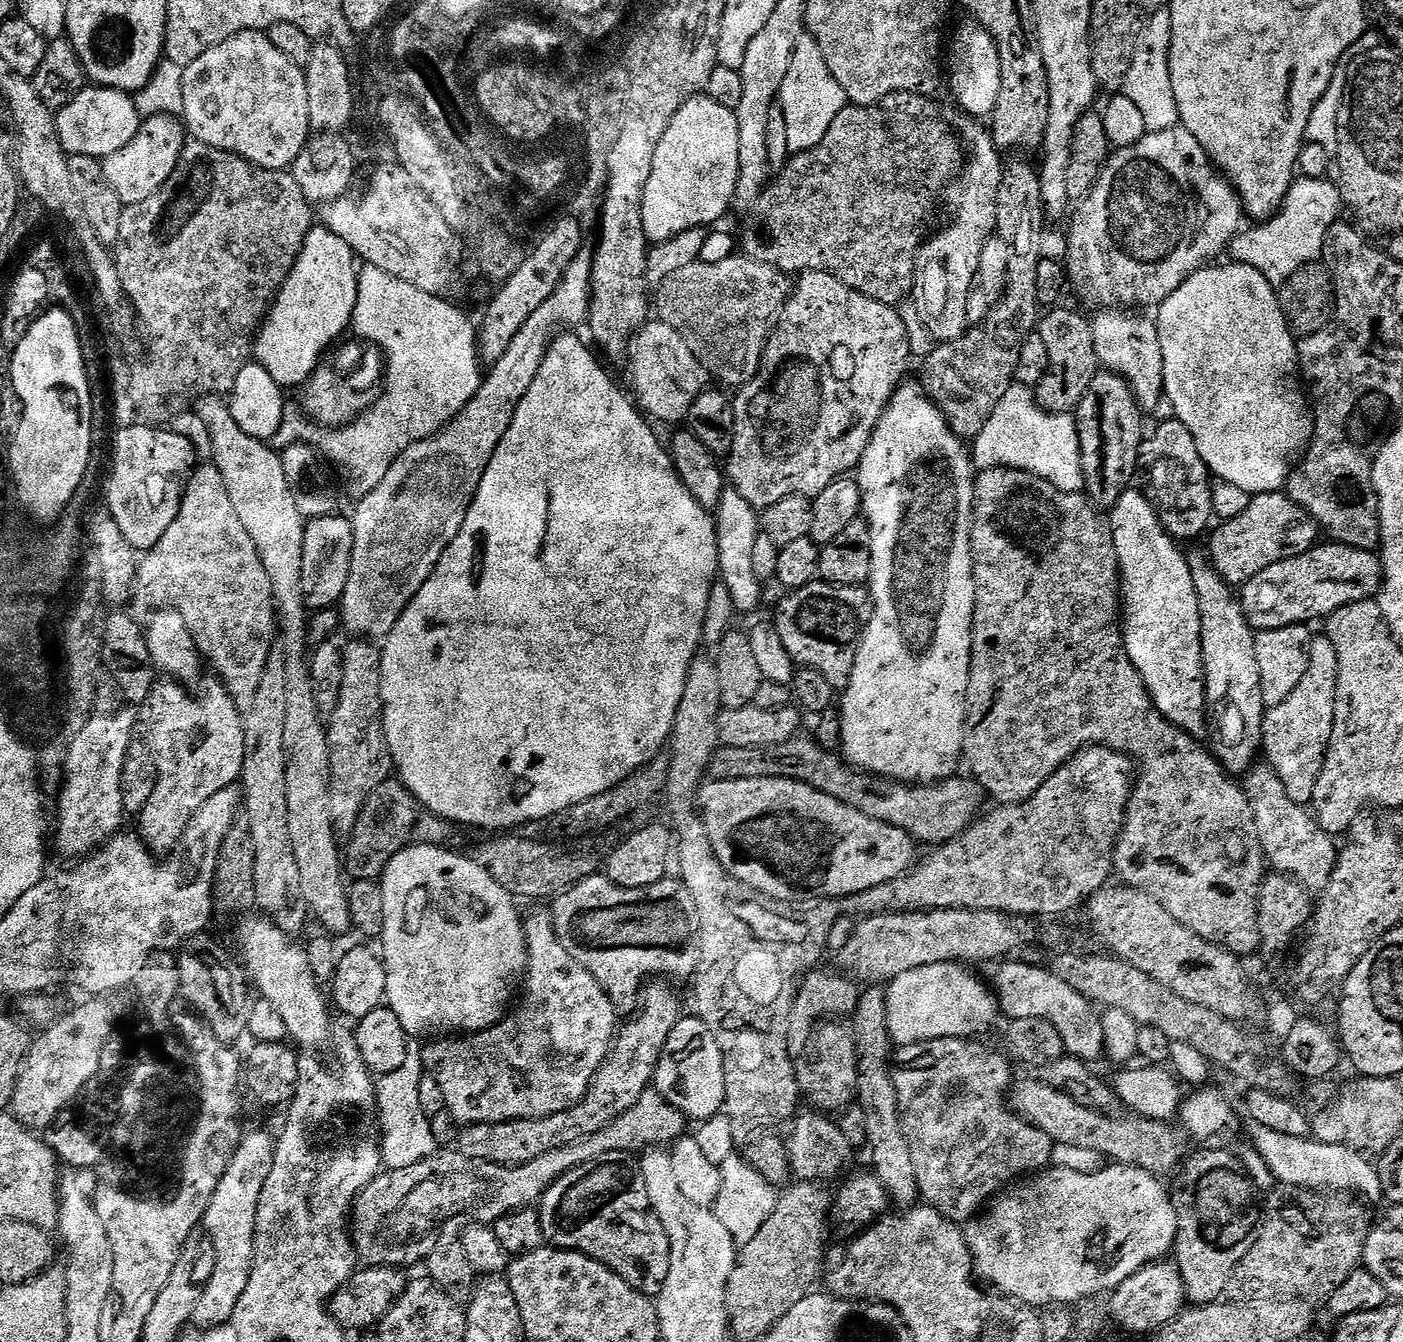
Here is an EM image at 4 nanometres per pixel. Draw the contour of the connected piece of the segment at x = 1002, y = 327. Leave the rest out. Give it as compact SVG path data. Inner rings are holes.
M1036 200L1036 212L1032 216L1024 216L1024 220L1016 220L1016 216L1004 216L1004 208L998 206L996 224L998 234L1006 242L1007 256L1007 286L1004 287L1003 298L994 305L983 324L969 327L964 335L956 340L945 340L935 345L936 349L928 356L924 364L922 383L925 393L929 397L938 398L942 414L948 419L948 427L952 433L965 442L975 441L977 434L986 426L990 414L1002 402L1008 389L1014 386L1018 368L1019 355L1026 338L1035 333L1039 325L1040 305L1037 300L1037 282L1039 278L1039 264L1044 254L1044 204Z

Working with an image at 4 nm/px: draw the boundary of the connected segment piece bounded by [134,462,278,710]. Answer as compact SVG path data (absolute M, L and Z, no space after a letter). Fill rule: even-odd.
M212 462L201 463L184 485L184 497L178 510L178 518L170 522L170 530L146 553L143 553L136 570L134 604L147 610L173 608L182 618L196 640L196 647L205 661L212 663L219 683L223 684L236 707L247 710L258 694L266 662L274 651L274 641L278 636L276 604L272 599L270 578L262 558L255 548L250 534L242 526L234 505L230 502L222 474Z

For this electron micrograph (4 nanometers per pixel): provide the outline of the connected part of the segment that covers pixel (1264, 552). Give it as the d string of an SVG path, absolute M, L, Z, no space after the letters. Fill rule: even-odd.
M1283 491L1253 495L1250 506L1246 506L1246 510L1242 510L1242 514L1238 514L1232 520L1223 521L1219 526L1221 528L1216 533L1214 533L1215 531L1211 533L1213 536L1210 559L1216 573L1230 586L1244 585L1250 578L1254 578L1254 574L1262 574L1262 570L1266 570L1266 566L1274 566L1274 562L1282 562L1286 558L1306 554L1310 549L1316 547L1318 543L1316 535L1321 535L1322 532L1316 519L1302 506L1295 504Z

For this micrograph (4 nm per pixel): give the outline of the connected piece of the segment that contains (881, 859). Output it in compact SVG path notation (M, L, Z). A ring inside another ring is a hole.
M738 778L737 780L713 780L709 779L701 787L698 797L702 806L702 819L704 821L704 833L708 835L710 846L716 855L716 861L724 868L725 877L737 880L740 884L745 884L748 888L753 888L757 892L757 897L768 900L781 900L784 904L792 904L795 900L808 900L816 902L821 898L843 898L853 896L862 890L870 890L870 886L882 886L882 882L898 878L904 872L908 872L913 864L917 863L916 848L917 841L913 840L907 832L901 828L890 826L886 822L878 822L874 818L866 818L866 814L858 814L850 806L822 794L816 788L808 784L803 784L797 780L787 780L786 778Z

